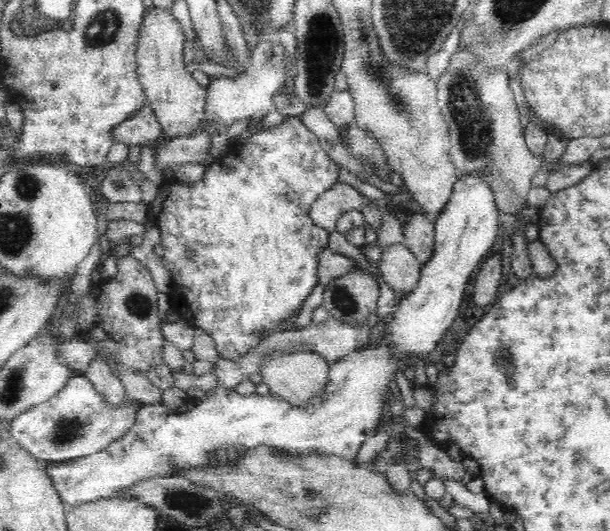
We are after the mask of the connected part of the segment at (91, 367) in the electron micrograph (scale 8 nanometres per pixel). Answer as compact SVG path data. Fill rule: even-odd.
M98 353L90 360L86 370L80 373L89 378L94 383L96 390L104 394L109 402L115 406L124 402L124 398L130 398L128 393L125 392L125 388L121 385L119 378L114 375L112 366L110 366L110 362L104 355Z

